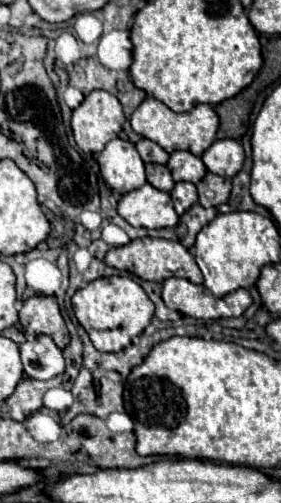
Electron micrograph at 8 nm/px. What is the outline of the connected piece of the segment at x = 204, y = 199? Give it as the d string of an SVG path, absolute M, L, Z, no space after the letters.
M208 173L200 183L196 183L196 187L198 187L198 197L202 207L218 207L228 201L232 181L228 177Z

